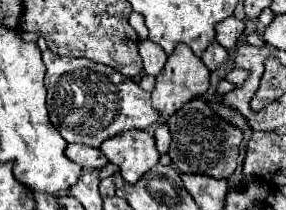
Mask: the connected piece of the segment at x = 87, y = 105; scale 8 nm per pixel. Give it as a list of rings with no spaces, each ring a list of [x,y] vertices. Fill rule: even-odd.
[[[50,50],[42,52],[46,66],[48,112],[56,130],[66,142],[100,146],[104,140],[126,130],[148,130],[158,114],[150,104],[150,92],[142,90],[132,78],[114,72],[114,68],[72,56],[58,56]]]

